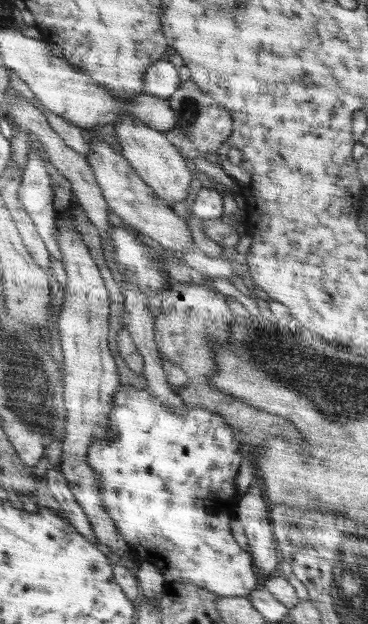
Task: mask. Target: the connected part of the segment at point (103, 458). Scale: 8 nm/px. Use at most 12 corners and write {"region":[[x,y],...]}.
{"region":[[118,386],[88,449],[128,553],[218,596],[261,586],[230,531],[224,416]]}

